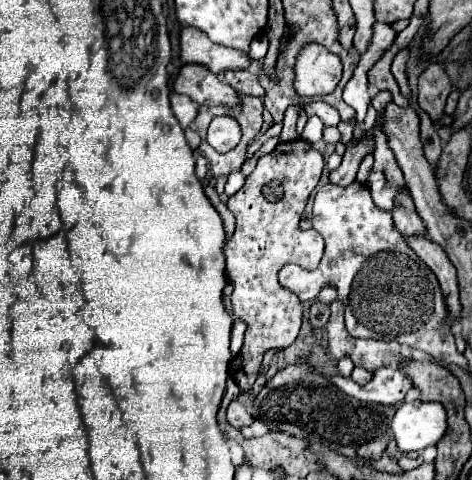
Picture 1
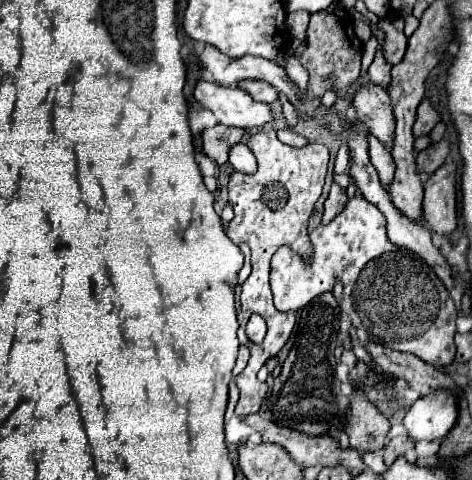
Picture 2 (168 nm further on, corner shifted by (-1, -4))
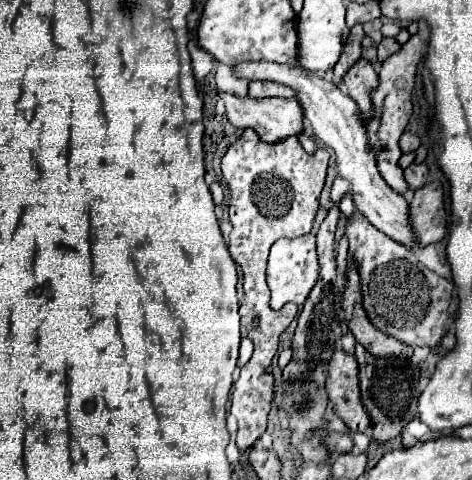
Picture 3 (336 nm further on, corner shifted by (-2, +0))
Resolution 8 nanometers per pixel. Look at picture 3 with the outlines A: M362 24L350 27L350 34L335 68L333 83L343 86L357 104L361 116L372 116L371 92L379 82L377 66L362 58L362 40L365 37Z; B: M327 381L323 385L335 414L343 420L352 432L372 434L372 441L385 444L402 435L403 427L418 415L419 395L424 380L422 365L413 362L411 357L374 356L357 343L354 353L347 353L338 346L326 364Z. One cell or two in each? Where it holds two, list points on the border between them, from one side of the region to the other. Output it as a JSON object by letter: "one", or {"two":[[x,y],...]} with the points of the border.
{"A":{"two":[[360,57],[342,75],[342,85]]},"B":{"two":[[354,353],[353,355],[357,363],[360,402],[370,419],[371,432]]}}

